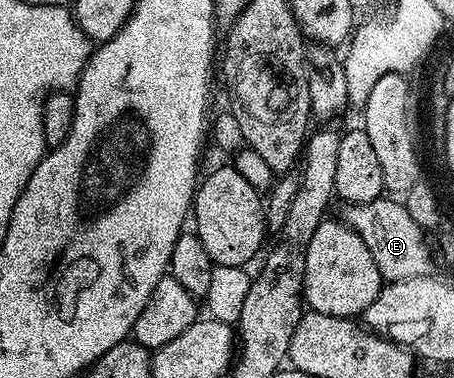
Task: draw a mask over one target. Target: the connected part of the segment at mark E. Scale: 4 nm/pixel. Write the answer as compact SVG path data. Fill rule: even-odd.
M381 195L370 203L348 205L342 214L344 224L353 229L366 243L370 255L374 255L374 263L378 263L378 271L385 282L401 281L426 277L433 272L432 253L428 250L425 230L410 219L410 211L399 200L388 195Z

